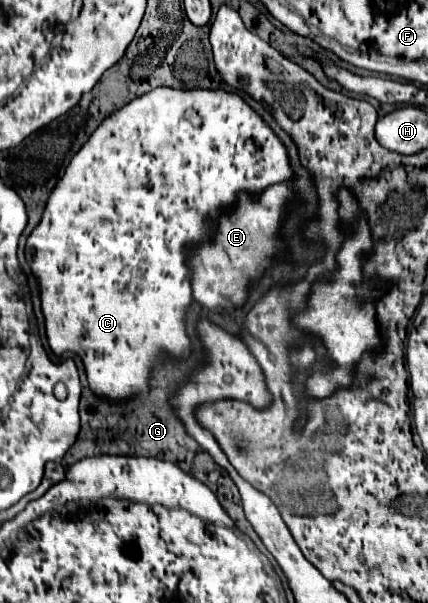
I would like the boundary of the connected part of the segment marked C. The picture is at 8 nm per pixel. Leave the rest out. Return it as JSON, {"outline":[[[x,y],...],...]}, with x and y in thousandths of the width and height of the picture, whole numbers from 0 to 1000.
{"outline":[[[367,146],[348,156],[334,156],[301,172],[292,172],[278,186],[259,189],[203,232],[203,239],[171,259],[161,279],[152,282],[138,305],[124,312],[110,345],[91,375],[72,385],[63,398],[63,431],[72,438],[77,454],[96,471],[96,507],[105,521],[110,567],[129,589],[140,590],[154,582],[180,584],[199,604],[203,627],[213,647],[231,657],[259,663],[292,663],[320,650],[343,647],[343,624],[357,604],[376,600],[386,587],[400,590],[437,590],[442,587],[442,561],[432,554],[432,514],[446,504],[446,468],[442,448],[432,438],[432,408],[474,398],[479,378],[502,375],[502,362],[516,348],[530,348],[554,318],[572,315],[586,322],[605,322],[614,312],[643,302],[666,302],[680,295],[680,275],[666,255],[661,239],[633,219],[633,212],[614,202],[614,196],[554,156],[516,153],[516,149],[400,149]]]}

